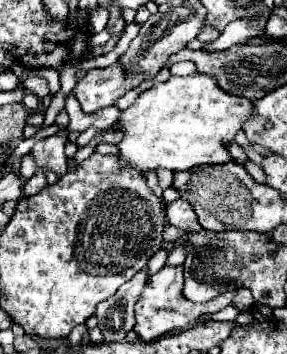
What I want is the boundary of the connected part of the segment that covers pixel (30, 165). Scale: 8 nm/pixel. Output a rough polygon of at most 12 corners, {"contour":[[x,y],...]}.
{"contour":[[29,153],[22,157],[21,188],[35,174],[37,166]]}

